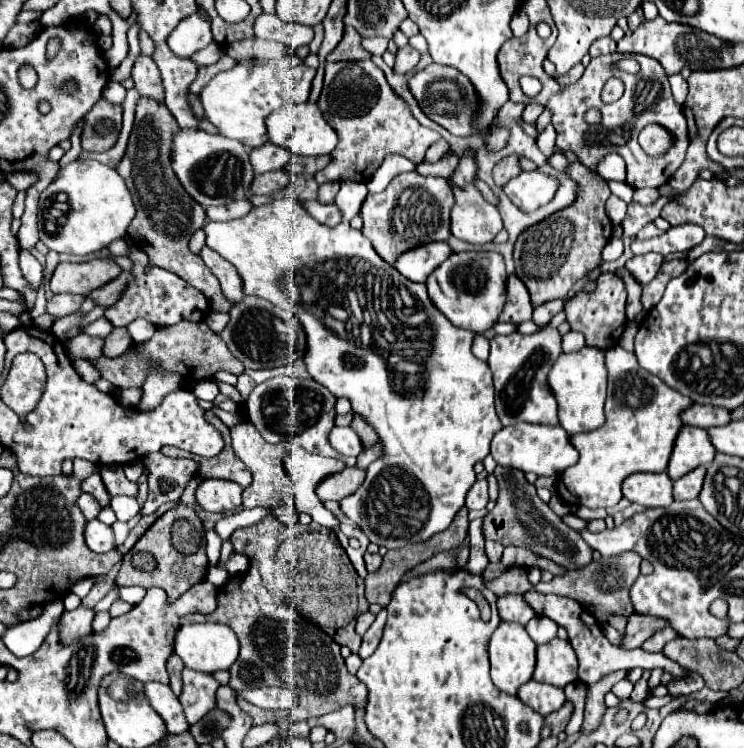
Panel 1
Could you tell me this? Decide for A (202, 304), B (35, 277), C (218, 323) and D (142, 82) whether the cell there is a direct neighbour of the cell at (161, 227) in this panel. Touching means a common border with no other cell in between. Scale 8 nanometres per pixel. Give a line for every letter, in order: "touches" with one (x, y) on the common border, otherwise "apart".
A: touches (176, 274)
B: apart
C: touches (220, 311)
D: touches (150, 99)

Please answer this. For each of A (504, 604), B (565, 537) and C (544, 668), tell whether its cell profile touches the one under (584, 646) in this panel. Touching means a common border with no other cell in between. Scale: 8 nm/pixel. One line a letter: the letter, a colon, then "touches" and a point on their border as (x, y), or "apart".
A: touches (528, 604)
B: apart
C: touches (575, 655)

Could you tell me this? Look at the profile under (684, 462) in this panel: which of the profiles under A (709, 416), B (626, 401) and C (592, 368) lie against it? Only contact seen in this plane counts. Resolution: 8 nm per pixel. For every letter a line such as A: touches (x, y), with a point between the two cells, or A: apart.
A: touches (696, 426)
B: touches (672, 447)
C: apart

